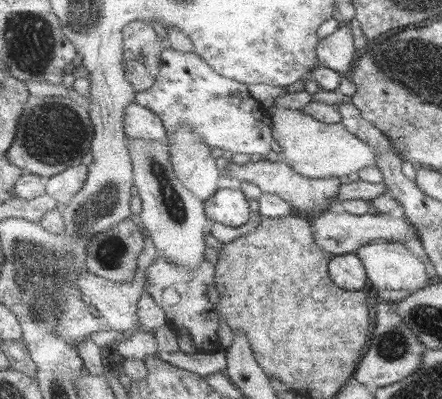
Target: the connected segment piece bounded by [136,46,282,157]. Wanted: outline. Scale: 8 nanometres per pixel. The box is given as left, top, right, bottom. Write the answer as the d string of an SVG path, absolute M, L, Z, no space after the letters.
M166 46L162 53L160 76L157 78L154 88L149 91L137 92L136 103L148 107L163 119L167 136L175 135L183 124L189 124L211 149L219 148L232 154L257 154L261 157L266 156L269 152L279 154L282 152L281 146L274 140L273 120L267 114L264 106L251 96L249 88L241 82L218 74L204 58L193 51L183 52Z

